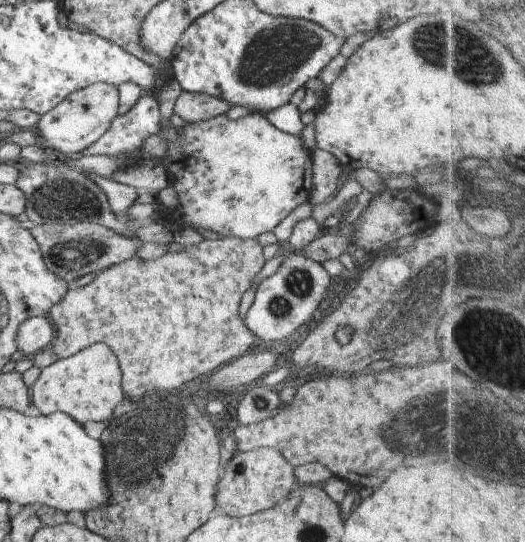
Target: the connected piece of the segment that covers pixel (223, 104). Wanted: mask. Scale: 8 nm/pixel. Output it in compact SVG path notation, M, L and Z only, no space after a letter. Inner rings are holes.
M182 90L173 104L173 112L184 122L197 122L225 114L231 105L223 99L202 92Z

